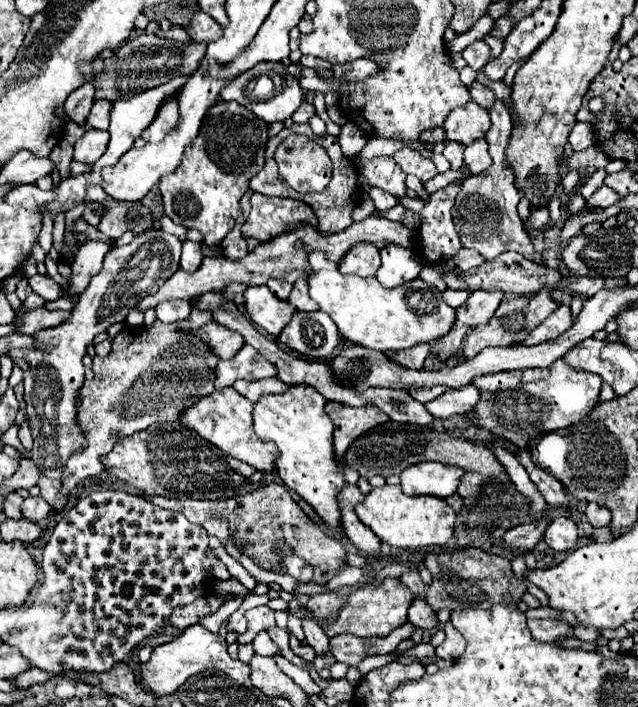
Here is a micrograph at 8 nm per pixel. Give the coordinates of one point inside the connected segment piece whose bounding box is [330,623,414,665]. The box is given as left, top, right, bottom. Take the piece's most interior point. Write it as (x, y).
(351, 650)

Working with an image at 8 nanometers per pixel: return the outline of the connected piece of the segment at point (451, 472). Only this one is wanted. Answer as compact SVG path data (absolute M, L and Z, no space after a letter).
M424 461L400 473L400 485L406 495L434 495L446 499L456 493L460 475L462 471L456 467Z

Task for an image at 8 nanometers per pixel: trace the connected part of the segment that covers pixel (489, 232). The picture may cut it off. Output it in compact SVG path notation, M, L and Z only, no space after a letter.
M500 99L494 101L494 107L490 109L490 119L492 119L492 127L486 133L486 141L490 145L488 153L494 159L494 165L486 171L486 175L480 177L468 177L462 185L462 191L456 197L456 205L454 205L454 225L456 231L460 235L462 247L466 249L474 249L478 251L484 259L492 259L498 257L500 253L506 251L516 251L520 255L524 255L528 261L538 263L538 265L546 265L542 253L536 251L536 247L530 241L530 235L526 233L518 213L516 213L516 205L520 203L520 193L514 187L514 175L512 171L504 165L504 151L512 133L512 115L508 111L508 105Z

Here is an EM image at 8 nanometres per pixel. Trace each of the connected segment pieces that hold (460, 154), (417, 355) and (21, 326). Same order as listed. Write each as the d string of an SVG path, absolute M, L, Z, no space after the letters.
M446 143L444 157L450 161L450 169L460 169L464 165L464 147L460 143Z
M422 343L420 347L412 347L408 351L388 351L388 359L400 363L400 365L406 365L410 369L422 369L424 365L424 359L428 357L430 353L430 345L428 343Z
M16 309L16 317L14 317L14 327L18 333L24 335L34 335L36 331L44 329L44 327L56 327L56 323L62 323L64 319L68 319L68 311L48 311L48 309Z

